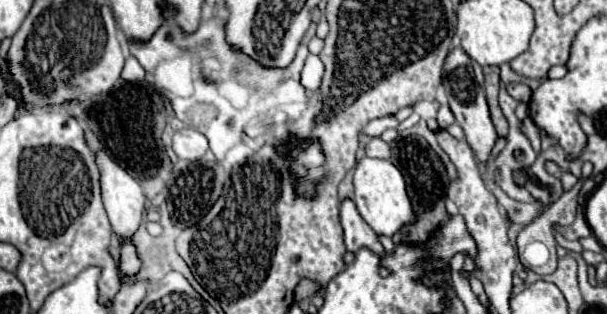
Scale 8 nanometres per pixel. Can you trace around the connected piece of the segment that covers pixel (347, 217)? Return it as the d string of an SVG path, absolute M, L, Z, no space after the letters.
M344 198L340 204L340 218L344 228L344 242L350 252L356 252L360 248L368 248L376 254L382 254L384 248L376 238L376 232L364 222L360 212L356 210L354 202L350 198Z

